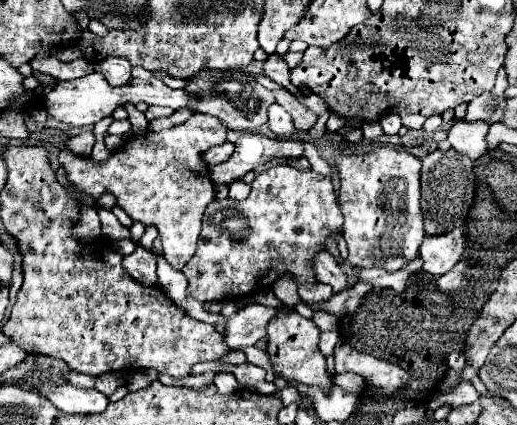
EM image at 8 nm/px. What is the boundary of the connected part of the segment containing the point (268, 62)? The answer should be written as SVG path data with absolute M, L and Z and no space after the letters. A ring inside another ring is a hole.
M269 55L269 57L265 59L265 63L263 63L263 75L269 77L271 81L283 85L285 89L289 89L293 95L297 95L297 97L303 95L301 89L297 89L297 87L291 85L291 81L289 81L289 67L285 65L285 61L283 61L281 57Z

